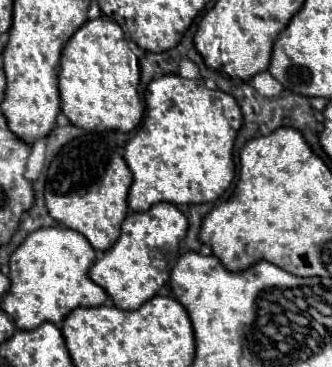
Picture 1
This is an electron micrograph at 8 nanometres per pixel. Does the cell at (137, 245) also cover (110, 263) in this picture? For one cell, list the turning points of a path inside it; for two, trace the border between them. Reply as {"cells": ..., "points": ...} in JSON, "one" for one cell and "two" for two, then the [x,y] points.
{"cells":"one","points":[[129,254]]}

